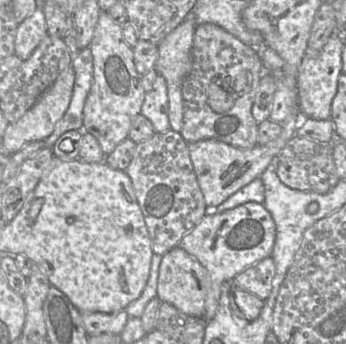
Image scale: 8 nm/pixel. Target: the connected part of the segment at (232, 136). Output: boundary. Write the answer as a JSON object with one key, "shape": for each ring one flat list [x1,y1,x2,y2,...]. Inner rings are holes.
{"shape":[[213,23,197,24,192,45,192,68,182,84,183,119,181,136,187,143,207,139,216,139,240,149,251,149,257,143,258,123,252,115,252,105,255,99,261,75,264,73,261,60,256,51,244,44,238,38],[213,78,221,78,222,87,231,94,233,106,225,113,216,113,207,103,207,87]]}

